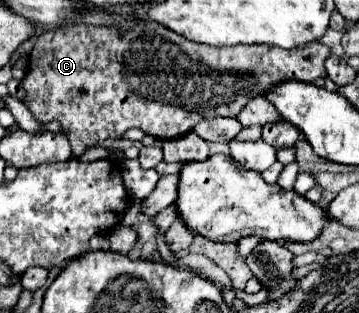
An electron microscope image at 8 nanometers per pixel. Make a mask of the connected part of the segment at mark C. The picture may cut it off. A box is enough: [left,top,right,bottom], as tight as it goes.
[22,20,330,156]

